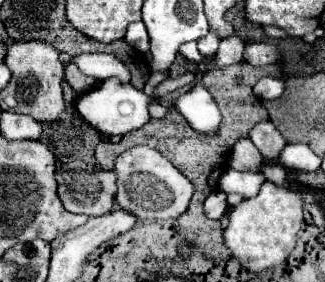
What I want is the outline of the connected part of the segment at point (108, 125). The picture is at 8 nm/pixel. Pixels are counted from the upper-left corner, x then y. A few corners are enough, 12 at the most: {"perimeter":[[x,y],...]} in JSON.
{"perimeter":[[107,78],[75,100],[101,134],[115,136],[149,122],[141,90]]}

